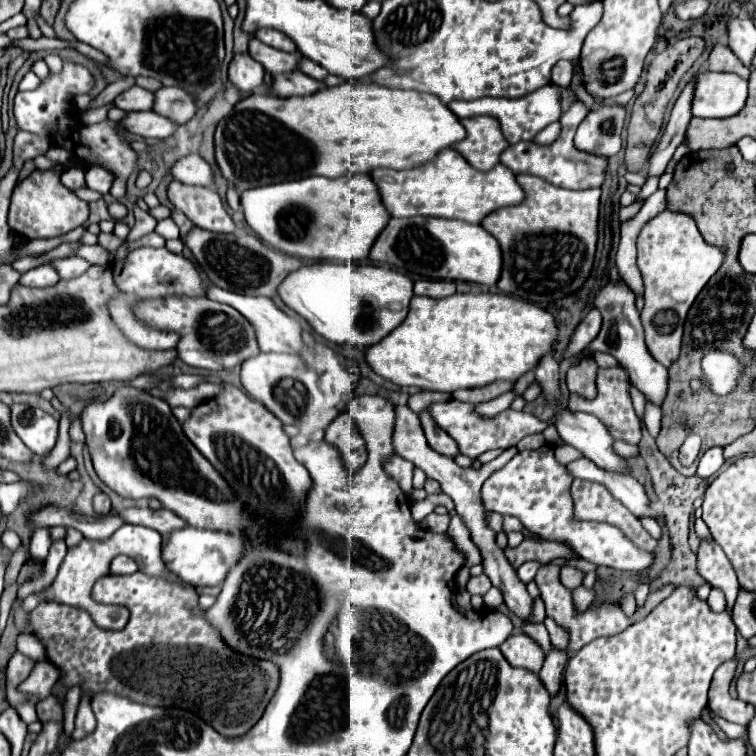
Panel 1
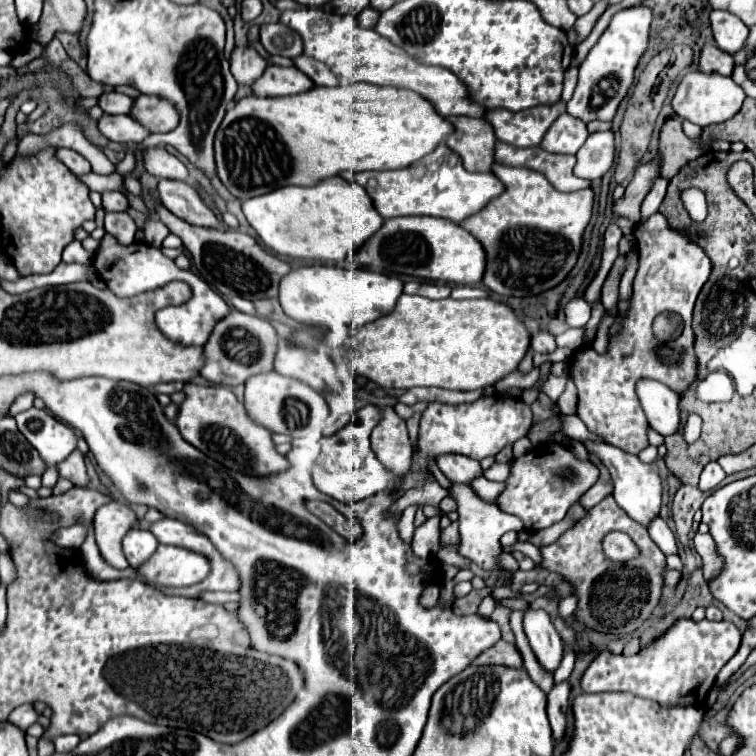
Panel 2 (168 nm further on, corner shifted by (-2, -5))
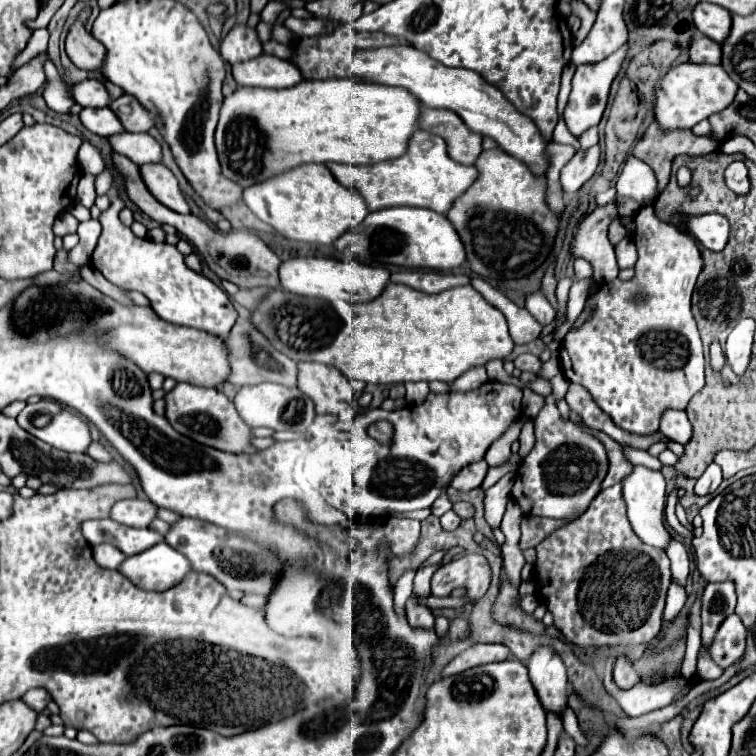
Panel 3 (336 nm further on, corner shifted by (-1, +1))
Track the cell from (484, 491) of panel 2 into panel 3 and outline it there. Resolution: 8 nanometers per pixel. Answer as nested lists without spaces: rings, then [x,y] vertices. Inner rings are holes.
[[[505,474],[495,486],[491,486],[485,494],[485,520],[495,530],[501,526],[501,518],[505,512],[505,506],[511,498],[511,486],[513,486],[513,474]]]

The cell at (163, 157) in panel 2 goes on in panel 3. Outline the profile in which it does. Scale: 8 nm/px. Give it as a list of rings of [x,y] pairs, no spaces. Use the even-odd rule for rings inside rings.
[[[119,132],[119,134],[109,136],[109,144],[111,144],[113,152],[127,156],[135,164],[161,162],[161,146],[149,134]]]

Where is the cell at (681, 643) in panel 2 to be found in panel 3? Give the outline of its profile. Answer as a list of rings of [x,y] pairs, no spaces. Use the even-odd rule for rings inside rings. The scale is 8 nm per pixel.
[[[733,614],[717,630],[713,648],[709,648],[709,652],[711,652],[713,660],[725,670],[743,656],[745,640],[747,640],[747,628],[743,626],[741,618],[737,614]]]

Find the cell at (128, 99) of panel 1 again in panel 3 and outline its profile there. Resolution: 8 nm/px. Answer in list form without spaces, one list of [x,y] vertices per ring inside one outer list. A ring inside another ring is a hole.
[[[91,78],[73,84],[71,96],[83,108],[103,108],[103,106],[109,106],[109,102],[111,102],[103,82],[91,80]]]

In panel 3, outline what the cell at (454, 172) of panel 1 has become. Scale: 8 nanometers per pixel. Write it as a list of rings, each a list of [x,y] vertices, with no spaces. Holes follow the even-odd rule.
[[[425,130],[413,132],[407,152],[399,158],[385,160],[381,164],[367,166],[349,166],[349,164],[325,164],[331,174],[351,190],[357,190],[369,210],[381,210],[391,206],[417,206],[429,208],[433,212],[445,214],[449,210],[449,202],[453,202],[473,180],[477,178],[477,170],[473,166],[463,166],[449,158],[445,140],[441,136],[429,134]]]

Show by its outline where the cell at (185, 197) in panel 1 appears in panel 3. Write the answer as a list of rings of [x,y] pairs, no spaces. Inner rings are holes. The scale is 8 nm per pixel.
[[[141,164],[141,178],[149,192],[167,208],[179,214],[189,214],[189,206],[177,186],[175,176],[163,164]]]

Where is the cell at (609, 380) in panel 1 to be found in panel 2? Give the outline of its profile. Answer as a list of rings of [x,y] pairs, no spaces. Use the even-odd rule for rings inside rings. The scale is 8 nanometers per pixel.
[[[660,212],[648,218],[644,226],[636,226],[636,240],[640,250],[640,266],[634,278],[634,294],[630,310],[622,322],[622,332],[612,338],[604,356],[592,348],[582,348],[574,354],[574,384],[578,388],[576,416],[586,428],[622,450],[638,454],[648,446],[646,416],[640,408],[634,384],[638,378],[662,380],[666,386],[682,394],[698,374],[694,356],[694,334],[690,328],[694,302],[710,276],[712,264],[706,252],[686,234],[670,228]],[[662,312],[678,312],[684,320],[684,332],[670,344],[660,344],[652,334],[652,320]]]

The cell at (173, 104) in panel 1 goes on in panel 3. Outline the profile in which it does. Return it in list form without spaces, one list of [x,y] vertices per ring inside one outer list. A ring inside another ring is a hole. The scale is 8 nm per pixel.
[[[123,94],[121,98],[113,100],[109,104],[109,108],[121,120],[121,124],[127,132],[147,132],[153,126],[151,114],[145,112],[145,108],[141,108],[141,104],[129,94]]]

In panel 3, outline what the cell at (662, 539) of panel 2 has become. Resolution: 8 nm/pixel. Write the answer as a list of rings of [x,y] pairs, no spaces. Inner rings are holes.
[[[673,540],[673,544],[669,544],[667,556],[671,560],[671,580],[685,588],[687,576],[689,576],[689,556],[685,552],[685,546],[681,542]]]

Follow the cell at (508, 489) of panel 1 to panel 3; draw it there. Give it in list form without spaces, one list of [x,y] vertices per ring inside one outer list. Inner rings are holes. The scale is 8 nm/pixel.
[[[557,374],[550,380],[553,392],[545,398],[545,406],[535,418],[537,442],[529,456],[519,464],[511,496],[527,516],[571,522],[587,510],[591,496],[599,494],[601,482],[609,470],[609,460],[605,446],[593,434],[585,432],[571,420],[561,418],[556,403],[565,397],[569,388],[570,383],[566,379],[564,374]]]

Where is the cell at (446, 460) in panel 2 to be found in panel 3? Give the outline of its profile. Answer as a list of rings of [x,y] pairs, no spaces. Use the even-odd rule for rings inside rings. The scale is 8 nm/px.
[[[481,460],[477,464],[469,464],[469,468],[463,468],[455,478],[453,478],[453,488],[459,492],[471,492],[473,488],[479,488],[485,474],[487,474],[487,462]]]

